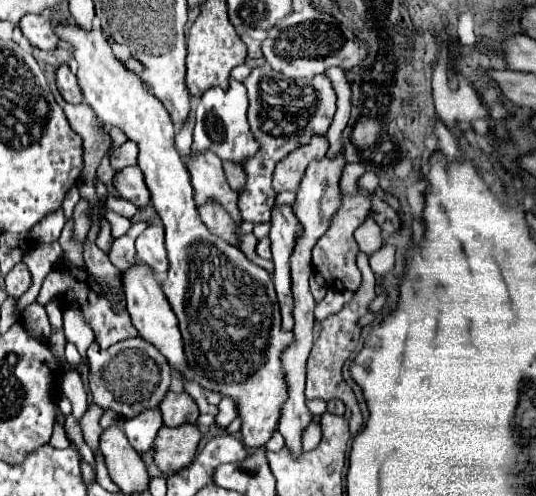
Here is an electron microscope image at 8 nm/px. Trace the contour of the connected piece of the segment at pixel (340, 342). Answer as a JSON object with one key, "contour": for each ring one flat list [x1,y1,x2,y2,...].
{"contour":[[357,253,357,267,365,267,365,277,363,283,359,287,359,291,355,293,355,297,335,315,329,315,323,321,315,323,315,331,321,331,321,335,315,337,313,341,313,349,311,355,307,359,307,387,305,387,305,397,307,399,341,399,349,409,351,409,351,423,349,423,349,431,353,435,357,435,361,431,361,409,357,403,357,397,353,393,353,389,349,387,349,383,343,379,343,365,349,359,349,355,353,353,359,337,361,337,361,325,359,319,369,311,371,301,375,299,375,275,369,269,369,261,365,253]]}

